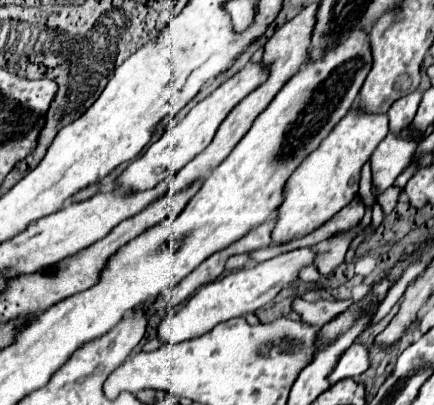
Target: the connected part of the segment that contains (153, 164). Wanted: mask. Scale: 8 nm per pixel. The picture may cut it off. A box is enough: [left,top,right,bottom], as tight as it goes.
[118,62,268,190]

